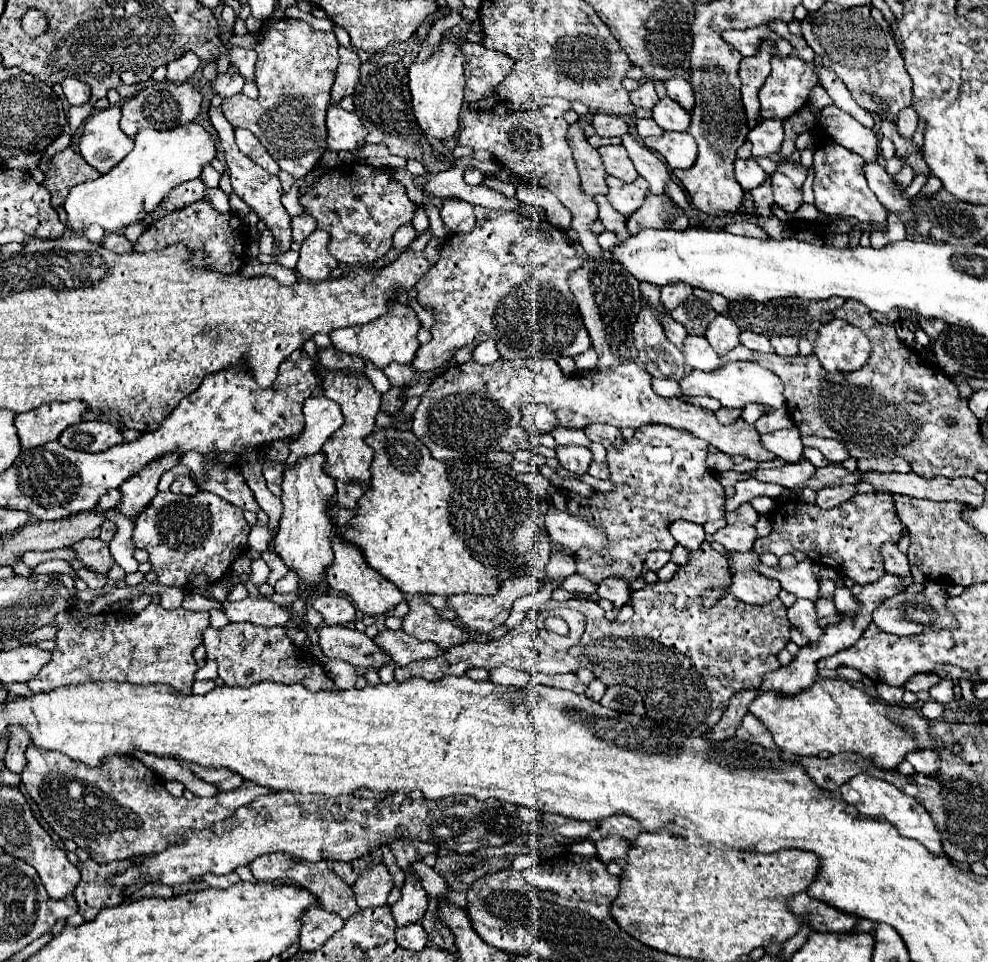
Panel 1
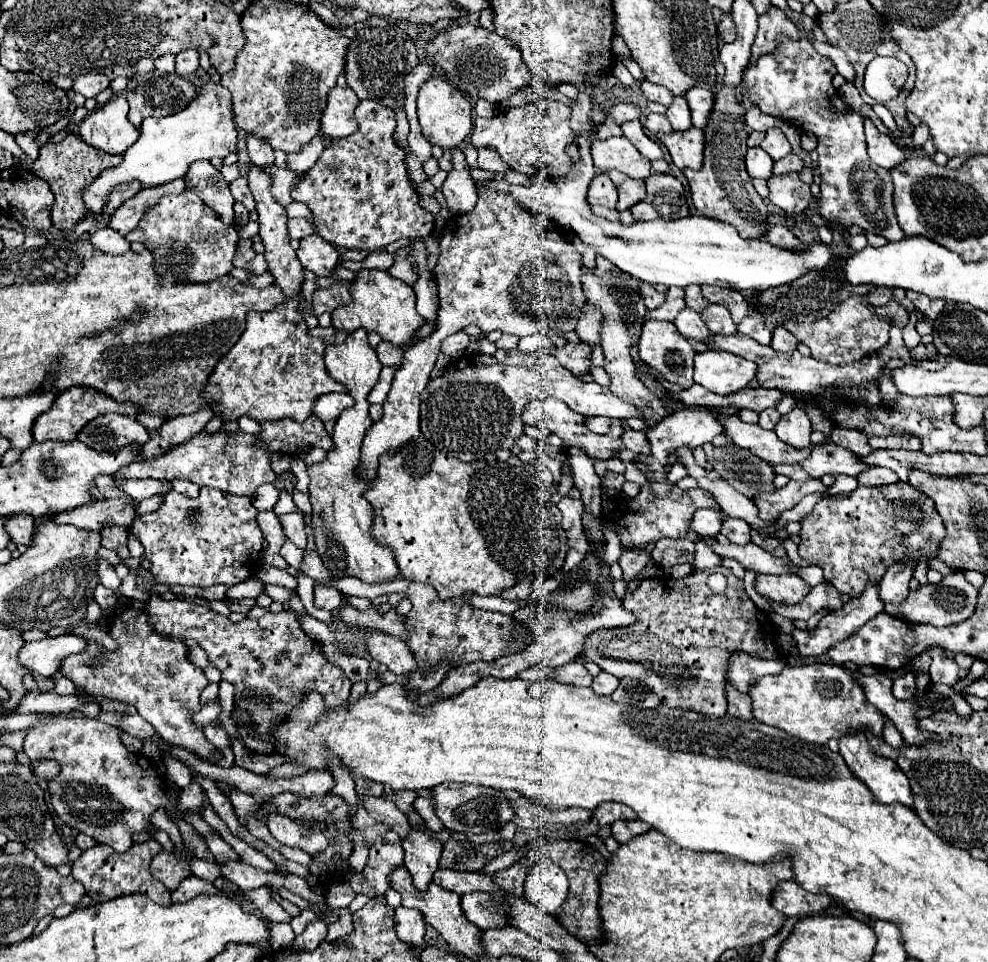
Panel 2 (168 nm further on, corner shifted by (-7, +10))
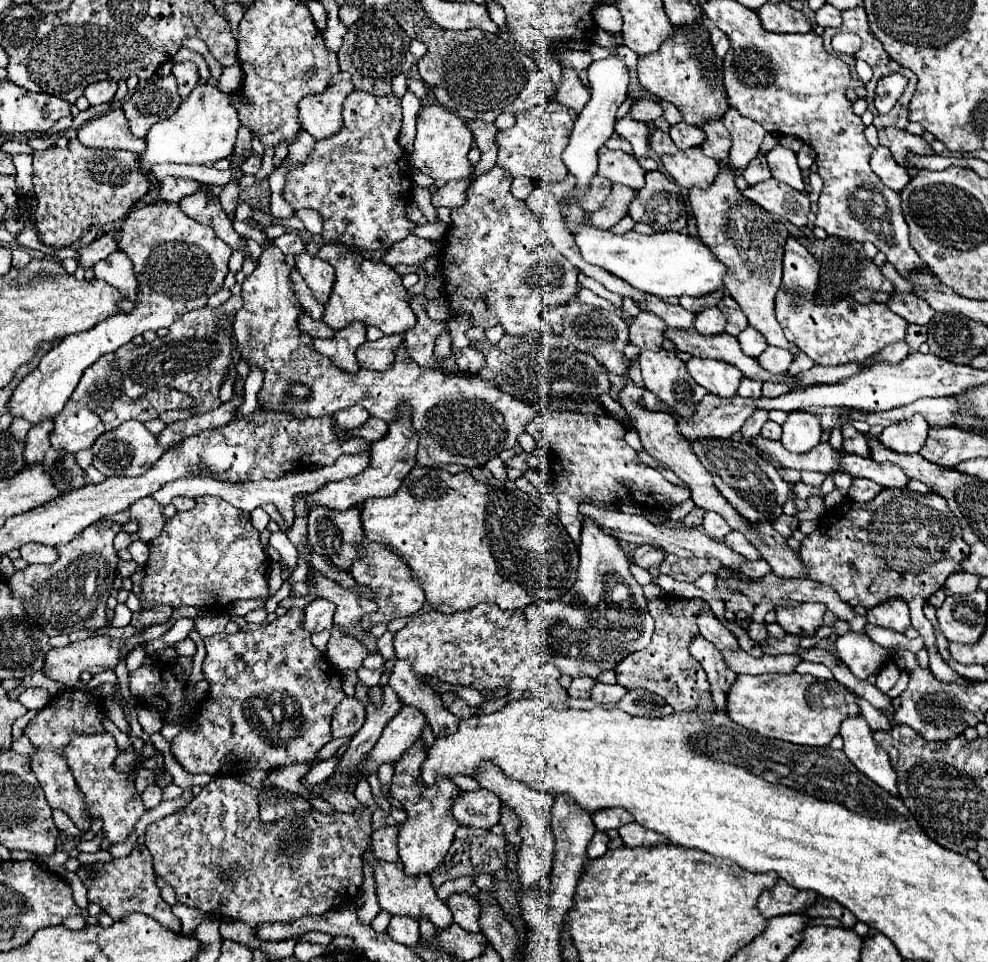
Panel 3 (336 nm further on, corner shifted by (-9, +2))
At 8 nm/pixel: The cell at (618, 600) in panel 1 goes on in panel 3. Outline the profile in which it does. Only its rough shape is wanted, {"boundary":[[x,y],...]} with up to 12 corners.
{"boundary":[[651,545],[635,549],[633,563],[641,569],[659,567],[665,553]]}

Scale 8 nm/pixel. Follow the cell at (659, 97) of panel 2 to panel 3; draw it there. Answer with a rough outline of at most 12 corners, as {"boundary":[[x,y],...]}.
{"boundary":[[661,101],[663,117],[669,125],[681,121],[681,113],[673,103]]}

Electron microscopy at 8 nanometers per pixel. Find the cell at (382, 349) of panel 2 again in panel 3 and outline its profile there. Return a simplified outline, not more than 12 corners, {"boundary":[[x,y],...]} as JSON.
{"boundary":[[401,335],[363,343],[357,359],[363,369],[387,371],[395,363]]}

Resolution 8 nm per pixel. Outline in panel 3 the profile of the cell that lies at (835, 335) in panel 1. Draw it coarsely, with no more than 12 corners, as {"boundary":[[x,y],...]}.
{"boundary":[[785,243],[775,311],[817,365],[905,339],[887,305],[817,303],[819,263]]}

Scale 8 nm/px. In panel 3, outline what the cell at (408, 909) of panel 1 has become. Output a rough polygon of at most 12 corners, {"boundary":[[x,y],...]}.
{"boundary":[[425,745],[397,761],[391,795],[407,877],[437,869],[459,823],[453,781],[415,789]]}

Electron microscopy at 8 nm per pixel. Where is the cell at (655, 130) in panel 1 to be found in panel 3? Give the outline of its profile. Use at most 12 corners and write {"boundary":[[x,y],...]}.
{"boundary":[[655,129],[649,145],[657,155],[675,153],[669,133]]}

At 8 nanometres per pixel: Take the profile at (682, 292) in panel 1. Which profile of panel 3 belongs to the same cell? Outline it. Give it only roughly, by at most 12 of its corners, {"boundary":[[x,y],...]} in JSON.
{"boundary":[[641,311],[629,327],[639,349],[659,349],[667,323]]}

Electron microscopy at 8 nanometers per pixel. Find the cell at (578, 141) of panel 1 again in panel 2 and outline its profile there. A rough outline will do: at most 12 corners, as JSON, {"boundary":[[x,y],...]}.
{"boundary":[[587,93],[571,103],[571,129],[585,133],[589,123],[591,99]]}

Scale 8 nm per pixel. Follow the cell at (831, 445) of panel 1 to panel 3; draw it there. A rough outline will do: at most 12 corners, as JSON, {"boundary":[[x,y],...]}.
{"boundary":[[843,425],[843,451],[871,457],[869,437],[877,439],[883,427],[861,433]]}

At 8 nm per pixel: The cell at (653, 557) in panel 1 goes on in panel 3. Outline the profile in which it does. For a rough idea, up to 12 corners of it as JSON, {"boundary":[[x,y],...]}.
{"boundary":[[671,553],[659,565],[663,575],[695,581],[715,573],[719,561],[681,559]]}

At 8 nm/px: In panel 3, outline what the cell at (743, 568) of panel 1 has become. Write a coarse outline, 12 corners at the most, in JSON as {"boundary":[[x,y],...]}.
{"boundary":[[779,605],[777,623],[793,635],[813,635],[825,605]]}

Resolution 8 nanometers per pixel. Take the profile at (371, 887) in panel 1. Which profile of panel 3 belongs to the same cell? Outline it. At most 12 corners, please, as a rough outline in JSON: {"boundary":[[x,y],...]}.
{"boundary":[[397,827],[371,835],[371,851],[379,861],[399,861]]}

